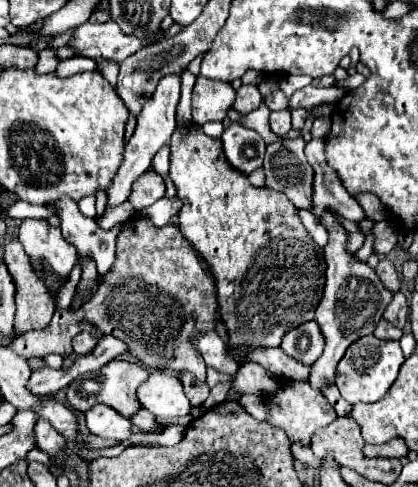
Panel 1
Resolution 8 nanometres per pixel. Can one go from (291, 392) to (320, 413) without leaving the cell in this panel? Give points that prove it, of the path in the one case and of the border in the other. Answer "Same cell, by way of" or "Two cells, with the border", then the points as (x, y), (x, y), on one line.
Same cell, by way of (304, 408)

